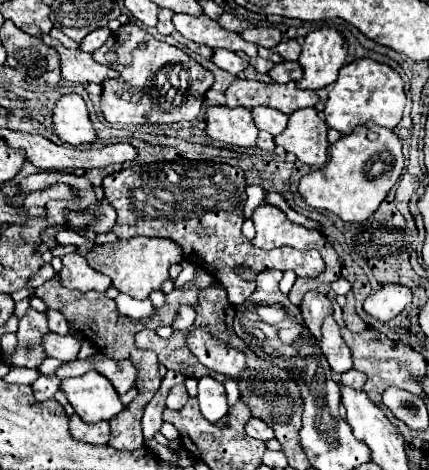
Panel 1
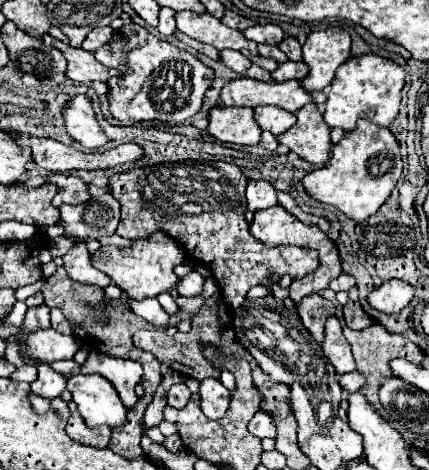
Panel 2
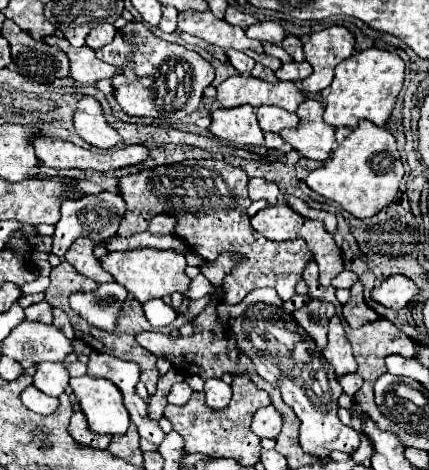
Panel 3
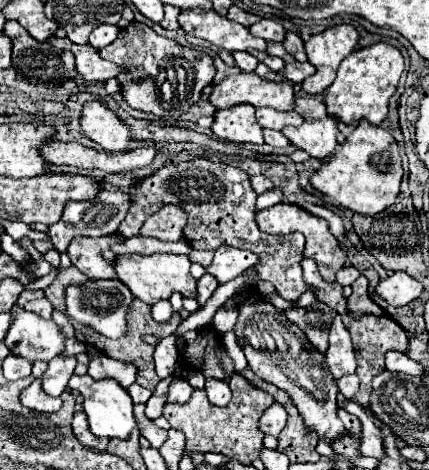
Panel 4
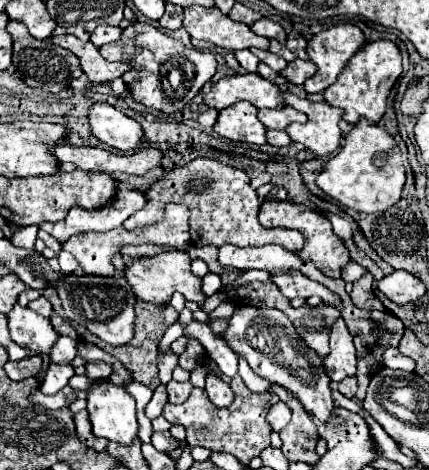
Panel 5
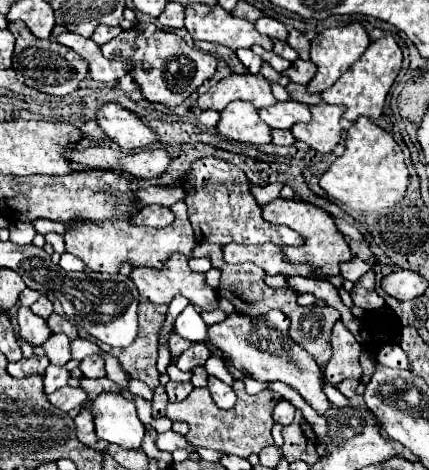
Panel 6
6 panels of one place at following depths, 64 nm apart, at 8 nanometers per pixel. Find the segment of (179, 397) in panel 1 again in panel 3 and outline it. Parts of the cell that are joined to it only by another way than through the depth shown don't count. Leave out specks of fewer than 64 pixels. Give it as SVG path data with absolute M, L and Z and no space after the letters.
M178 382L178 384L172 386L172 390L170 390L170 394L168 394L168 402L182 406L182 404L188 402L190 394L192 394L192 388L190 388L186 382Z

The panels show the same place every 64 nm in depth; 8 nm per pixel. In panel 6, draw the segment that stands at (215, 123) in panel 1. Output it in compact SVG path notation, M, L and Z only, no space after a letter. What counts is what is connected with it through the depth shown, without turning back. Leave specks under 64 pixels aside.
M232 102L222 112L222 118L218 122L218 132L224 138L230 138L234 142L244 144L270 144L272 142L272 130L268 124L264 124L258 116L258 110L248 102Z

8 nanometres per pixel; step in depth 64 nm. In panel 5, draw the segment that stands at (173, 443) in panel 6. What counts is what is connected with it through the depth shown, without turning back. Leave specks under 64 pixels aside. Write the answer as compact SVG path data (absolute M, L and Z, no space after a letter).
M152 432L152 446L160 452L170 452L180 446L176 438L172 438L170 432Z

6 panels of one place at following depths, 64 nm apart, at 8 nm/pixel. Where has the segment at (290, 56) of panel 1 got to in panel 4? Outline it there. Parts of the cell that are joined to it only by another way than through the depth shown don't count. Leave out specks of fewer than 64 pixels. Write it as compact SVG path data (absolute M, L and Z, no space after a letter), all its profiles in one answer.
M288 32L286 40L284 40L284 48L298 60L298 62L306 62L306 52L304 52L304 42L296 32Z

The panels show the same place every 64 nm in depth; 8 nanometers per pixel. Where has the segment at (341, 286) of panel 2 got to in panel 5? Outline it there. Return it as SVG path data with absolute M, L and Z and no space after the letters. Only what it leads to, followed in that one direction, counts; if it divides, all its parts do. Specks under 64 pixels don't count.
M348 262L344 268L342 268L342 278L346 282L356 282L362 274L366 274L366 268L360 266L358 262Z

